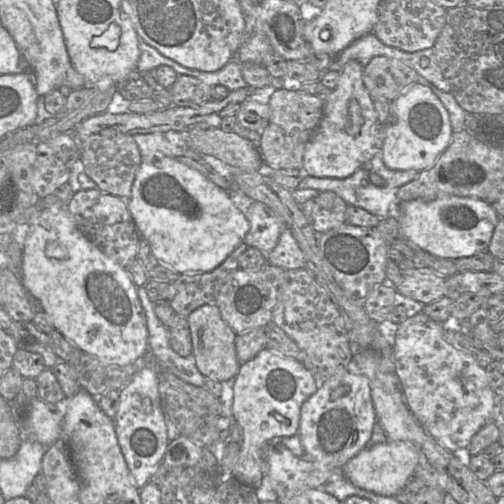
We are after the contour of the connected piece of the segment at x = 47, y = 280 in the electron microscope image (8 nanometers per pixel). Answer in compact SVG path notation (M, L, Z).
M43 209L40 217L31 222L23 246L21 281L27 294L30 293L39 300L54 329L81 351L96 356L103 362L119 365L150 361L146 319L137 287L125 267L109 258L79 231L67 209Z

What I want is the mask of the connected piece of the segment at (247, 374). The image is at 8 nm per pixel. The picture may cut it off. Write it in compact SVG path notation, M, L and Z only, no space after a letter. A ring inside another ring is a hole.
M267 348L239 365L233 386L232 412L234 420L243 431L243 442L232 470L233 477L260 489L263 476L267 475L267 466L260 456L262 445L274 437L298 434L301 406L316 390L317 381L313 373L301 362ZM275 412L284 416L287 423L279 422L273 415Z

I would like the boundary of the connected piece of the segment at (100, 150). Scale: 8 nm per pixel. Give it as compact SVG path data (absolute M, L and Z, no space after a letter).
M104 131L80 143L82 169L103 192L128 200L136 172L141 164L141 154L132 135L118 131Z

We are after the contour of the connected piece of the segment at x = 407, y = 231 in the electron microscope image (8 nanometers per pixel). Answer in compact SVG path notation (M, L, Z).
M443 195L431 201L411 200L399 204L399 224L404 236L436 257L458 259L488 249L498 216L484 199Z

